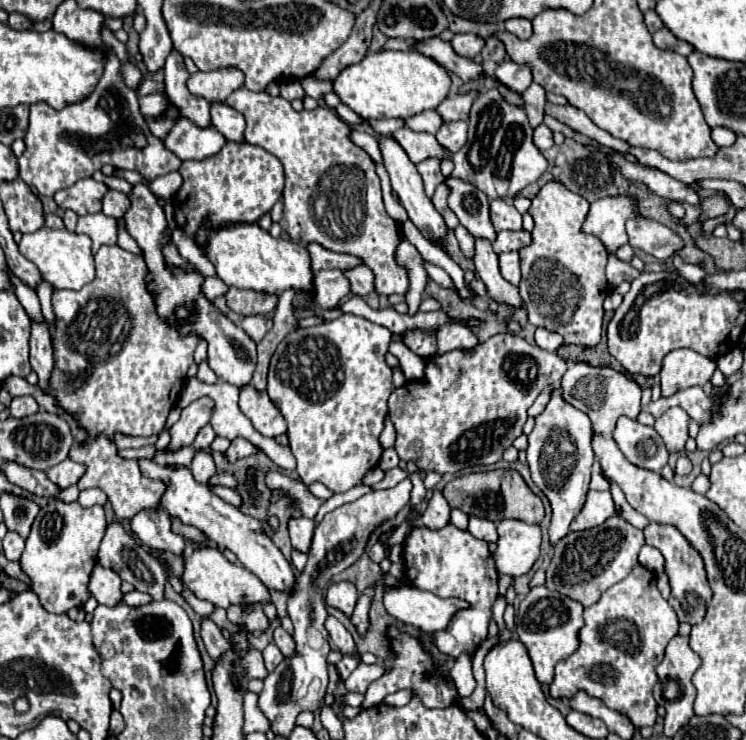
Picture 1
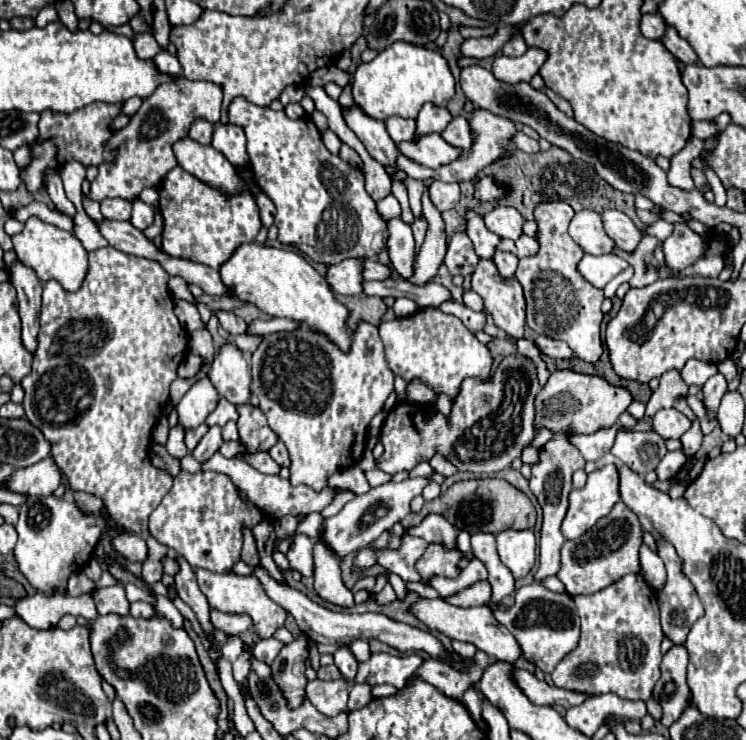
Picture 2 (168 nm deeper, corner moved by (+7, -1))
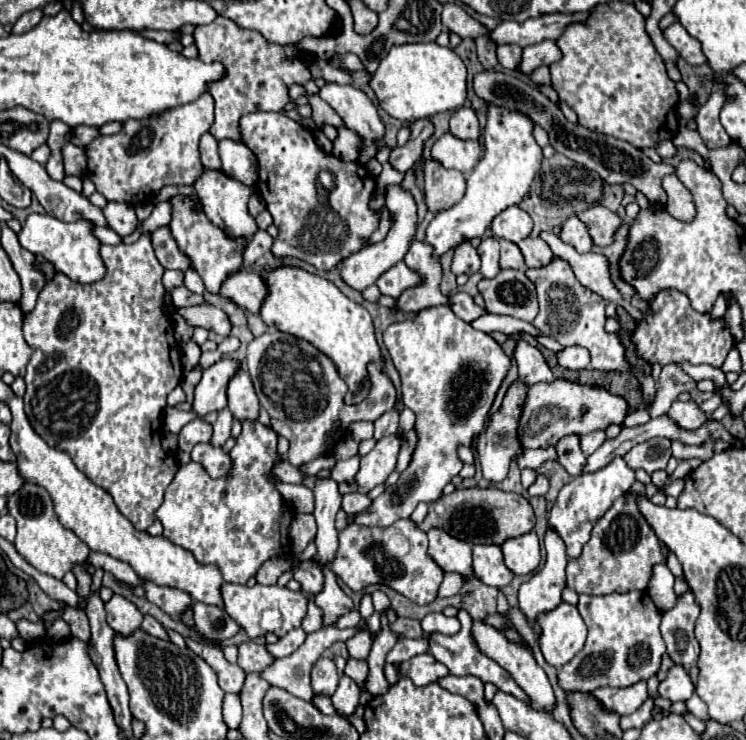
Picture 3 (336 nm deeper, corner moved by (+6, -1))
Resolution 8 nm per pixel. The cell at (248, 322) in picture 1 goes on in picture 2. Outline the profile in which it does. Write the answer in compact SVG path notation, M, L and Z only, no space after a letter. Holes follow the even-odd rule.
M218 311L214 313L220 321L220 325L230 333L230 335L238 335L238 333L246 333L246 321L242 321L240 317L236 317L230 311Z

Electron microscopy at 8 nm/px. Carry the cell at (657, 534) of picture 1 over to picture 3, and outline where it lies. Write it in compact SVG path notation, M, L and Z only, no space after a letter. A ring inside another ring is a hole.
M691 589L677 597L673 609L663 613L661 621L661 635L667 643L667 653L671 659L685 669L695 667L695 659L699 657L699 643L695 641L693 629L695 619L701 613L701 605L697 603Z

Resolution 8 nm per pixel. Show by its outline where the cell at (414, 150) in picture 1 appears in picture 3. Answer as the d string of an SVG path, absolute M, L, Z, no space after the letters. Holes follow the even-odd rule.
M445 133L433 143L429 159L439 161L447 169L469 173L477 165L479 157L481 157L481 147L477 141L463 141L453 137L451 133Z

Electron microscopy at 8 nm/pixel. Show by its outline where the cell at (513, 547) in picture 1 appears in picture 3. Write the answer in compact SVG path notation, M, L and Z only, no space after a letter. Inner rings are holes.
M535 531L515 537L515 539L507 539L501 545L501 551L505 557L505 565L509 571L513 571L513 575L531 573L533 569L537 569L537 565L541 561L539 539L537 539Z

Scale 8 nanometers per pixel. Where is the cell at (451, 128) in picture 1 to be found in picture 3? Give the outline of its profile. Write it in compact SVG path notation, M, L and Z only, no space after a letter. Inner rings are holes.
M461 107L453 113L451 117L451 135L459 137L459 139L479 139L481 129L477 123L477 115L473 109Z

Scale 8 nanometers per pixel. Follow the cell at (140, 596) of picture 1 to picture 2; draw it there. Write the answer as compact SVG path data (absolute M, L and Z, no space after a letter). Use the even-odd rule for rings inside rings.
M136 601L130 605L130 615L132 617L142 617L142 619L150 619L150 615L154 615L154 609L144 603L144 601Z

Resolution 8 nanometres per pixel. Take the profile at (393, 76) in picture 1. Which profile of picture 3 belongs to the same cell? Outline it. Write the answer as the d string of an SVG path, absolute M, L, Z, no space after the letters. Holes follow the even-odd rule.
M437 43L395 45L371 75L369 85L383 111L399 121L411 123L421 117L463 107L467 97L467 69L461 57L449 47L439 47Z

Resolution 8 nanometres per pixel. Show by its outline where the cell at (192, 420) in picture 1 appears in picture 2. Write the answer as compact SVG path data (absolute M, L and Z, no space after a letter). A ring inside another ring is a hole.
M206 375L202 379L198 379L176 405L178 423L184 429L194 429L194 427L202 425L206 415L210 411L214 411L214 407L218 405L218 399L220 399L220 395L218 395L216 387L210 383L210 377Z

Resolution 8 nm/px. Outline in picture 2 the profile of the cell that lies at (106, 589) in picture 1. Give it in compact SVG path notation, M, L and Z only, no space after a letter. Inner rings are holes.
M114 585L114 587L104 587L94 591L94 601L96 609L100 615L128 615L130 613L130 601L126 599L124 587Z

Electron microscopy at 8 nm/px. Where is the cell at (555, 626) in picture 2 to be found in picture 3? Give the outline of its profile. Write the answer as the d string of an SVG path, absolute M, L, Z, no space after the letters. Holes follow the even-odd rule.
M561 601L555 609L539 613L537 623L541 627L537 643L549 665L559 669L583 649L587 627L575 605Z

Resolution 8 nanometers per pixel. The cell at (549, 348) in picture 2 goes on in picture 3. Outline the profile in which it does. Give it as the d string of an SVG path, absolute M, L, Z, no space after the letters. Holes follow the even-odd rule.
M563 347L555 355L561 367L567 367L567 369L587 369L589 367L589 351L583 347Z

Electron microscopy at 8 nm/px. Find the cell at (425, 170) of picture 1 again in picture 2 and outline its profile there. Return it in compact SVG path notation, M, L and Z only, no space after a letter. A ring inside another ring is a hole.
M424 191L422 195L422 211L424 211L424 217L428 219L428 231L426 231L426 239L422 247L414 255L414 265L412 265L414 271L408 277L408 281L414 285L430 283L430 279L438 275L438 269L446 255L444 221L440 217L440 211L432 205L428 191Z

